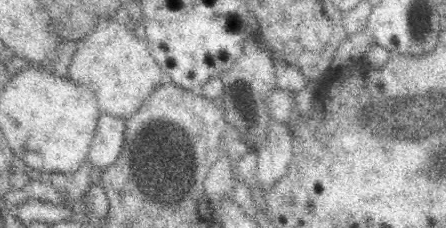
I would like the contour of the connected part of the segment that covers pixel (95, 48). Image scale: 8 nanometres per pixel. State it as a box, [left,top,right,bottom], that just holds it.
[67,17,166,120]

